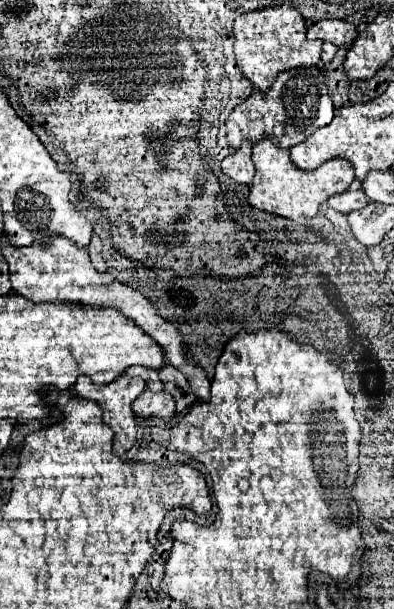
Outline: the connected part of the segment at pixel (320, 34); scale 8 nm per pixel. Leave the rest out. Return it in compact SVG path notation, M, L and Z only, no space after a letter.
M322 19L308 29L306 37L330 41L338 47L350 47L352 41L358 37L358 31L352 23L348 23L344 19Z

